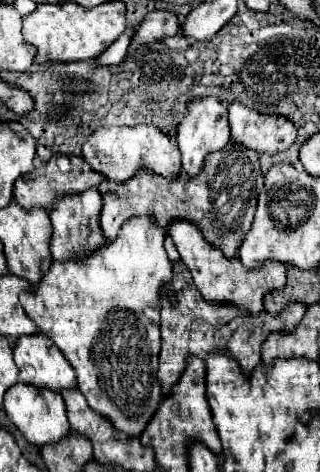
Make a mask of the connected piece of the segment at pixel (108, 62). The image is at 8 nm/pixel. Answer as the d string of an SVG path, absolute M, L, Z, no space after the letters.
M126 28L126 32L106 52L102 52L102 56L98 56L96 68L100 68L100 66L114 66L114 64L122 62L126 58L126 50L128 50L128 44L130 44L132 34L134 34L134 30L132 28Z

